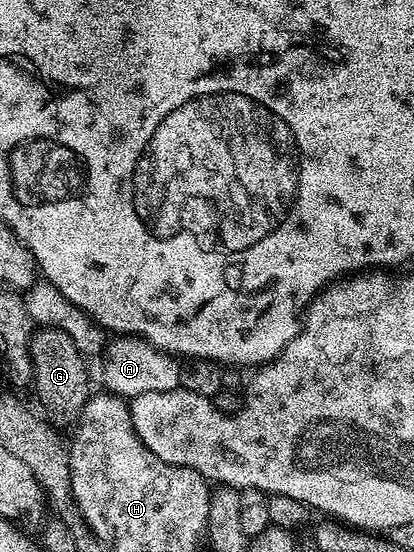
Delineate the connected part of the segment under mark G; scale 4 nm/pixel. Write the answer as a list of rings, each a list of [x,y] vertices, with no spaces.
[[[39,330],[30,340],[33,387],[39,404],[44,408],[46,419],[52,425],[74,425],[85,406],[87,389],[87,364],[85,357],[78,352],[69,334],[54,330]]]

